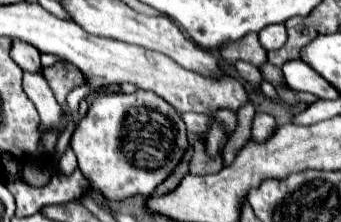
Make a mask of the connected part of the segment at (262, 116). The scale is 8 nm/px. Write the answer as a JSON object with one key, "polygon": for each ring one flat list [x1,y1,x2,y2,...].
{"polygon":[[256,113,256,117,252,119,252,127,250,127,250,139,252,141,266,141,268,137,272,137,272,133,276,131,276,119,272,115,266,113]]}

